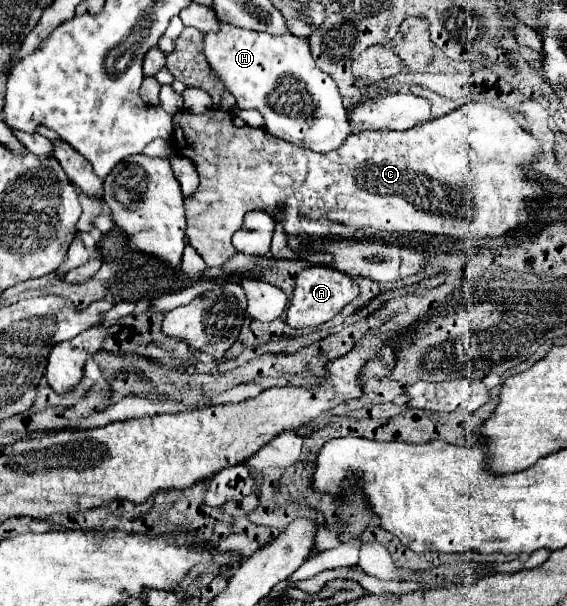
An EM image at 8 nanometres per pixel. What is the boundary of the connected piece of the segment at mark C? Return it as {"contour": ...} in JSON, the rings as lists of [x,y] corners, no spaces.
{"contour":[[[469,102],[443,118],[435,118],[419,128],[407,132],[371,130],[349,134],[341,148],[319,154],[307,148],[297,148],[285,140],[279,140],[265,132],[265,128],[243,126],[237,128],[231,122],[229,112],[211,108],[201,114],[177,112],[173,116],[173,140],[179,148],[179,156],[193,160],[199,174],[199,188],[191,198],[185,198],[187,212],[187,240],[203,256],[207,268],[202,277],[185,290],[161,296],[149,304],[153,312],[169,312],[177,306],[189,304],[195,296],[222,285],[225,275],[221,266],[235,254],[231,236],[239,230],[243,216],[249,210],[265,210],[275,222],[283,226],[287,234],[309,236],[377,236],[379,232],[399,234],[445,234],[451,238],[495,238],[509,230],[521,228],[531,222],[527,210],[541,208],[547,194],[529,180],[523,164],[541,152],[539,142],[523,130],[507,112],[487,104]]]}

